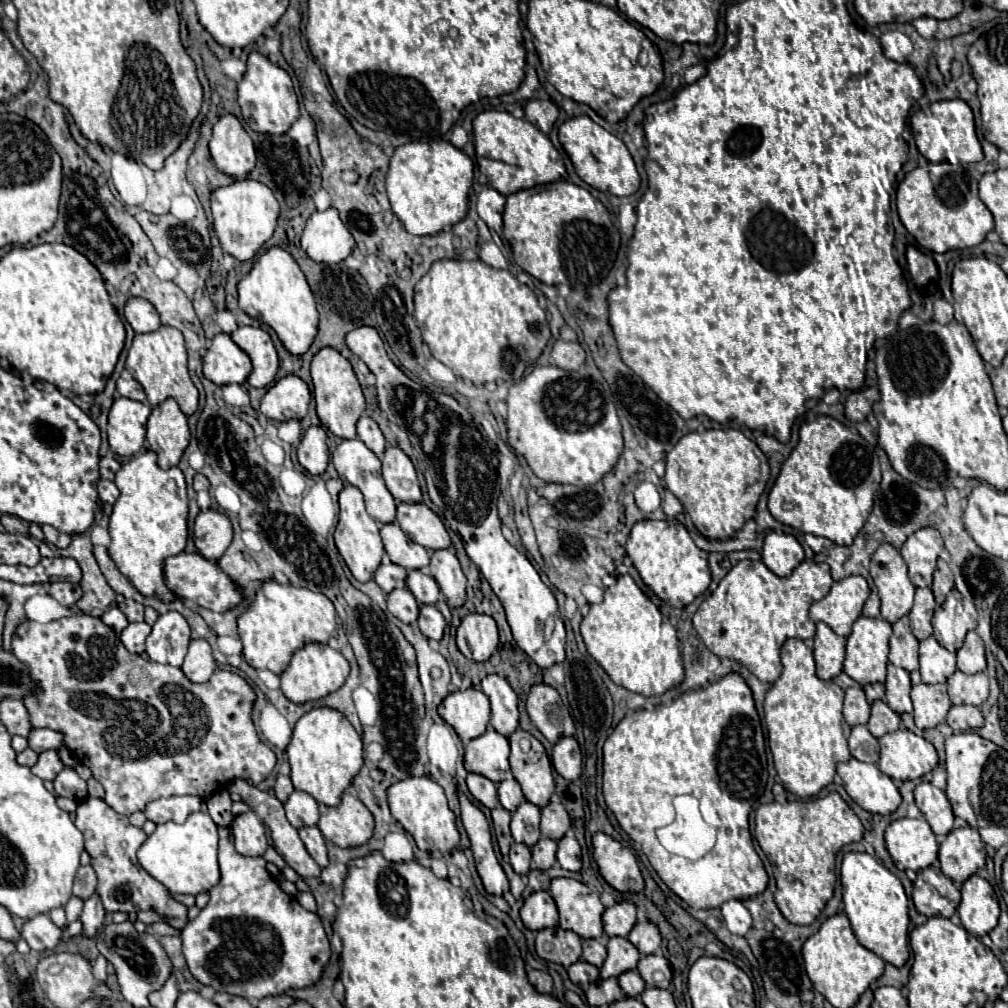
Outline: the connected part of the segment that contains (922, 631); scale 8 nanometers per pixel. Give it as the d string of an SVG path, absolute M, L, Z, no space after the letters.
M916 588L914 606L910 610L910 626L918 640L924 640L932 634L932 614L934 614L934 596L930 588Z

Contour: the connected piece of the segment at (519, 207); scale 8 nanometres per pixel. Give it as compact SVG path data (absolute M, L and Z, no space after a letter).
M564 180L510 194L504 214L504 238L522 270L548 286L566 284L572 290L600 284L614 266L620 248L620 232L604 204L588 190Z

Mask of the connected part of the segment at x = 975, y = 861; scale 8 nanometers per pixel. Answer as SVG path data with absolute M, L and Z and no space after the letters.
M970 826L952 830L938 850L940 868L956 886L966 882L978 870L986 868L986 858L988 854L984 842L978 830Z

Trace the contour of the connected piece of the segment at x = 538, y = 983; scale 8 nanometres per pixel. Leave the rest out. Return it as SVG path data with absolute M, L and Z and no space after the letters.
M530 970L528 972L528 980L536 986L538 992L544 992L548 994L552 990L552 976L548 972L542 972L542 970Z

